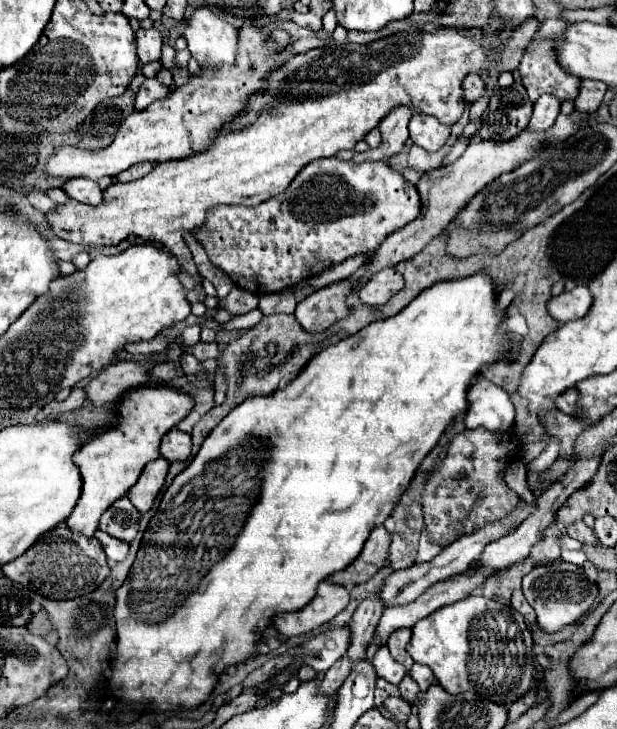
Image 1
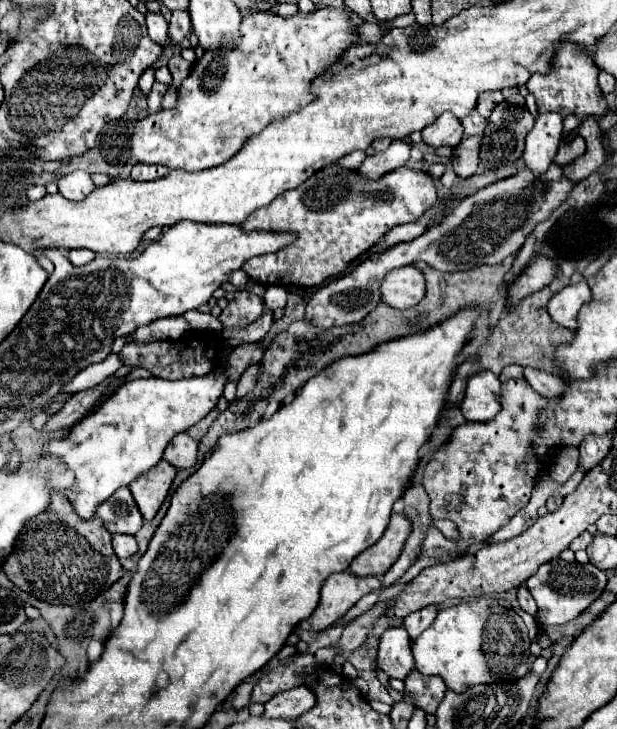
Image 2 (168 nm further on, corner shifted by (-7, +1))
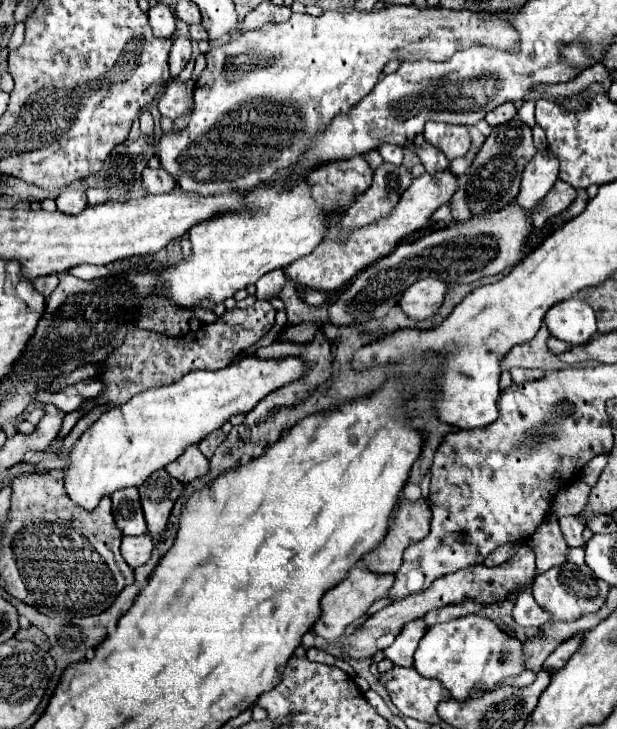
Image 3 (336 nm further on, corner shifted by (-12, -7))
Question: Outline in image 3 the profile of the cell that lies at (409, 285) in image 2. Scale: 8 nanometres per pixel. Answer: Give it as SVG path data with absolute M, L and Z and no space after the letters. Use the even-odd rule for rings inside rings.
M422 278L422 280L416 280L404 292L398 306L412 320L426 320L438 310L438 306L444 300L444 294L446 294L444 282L436 278Z

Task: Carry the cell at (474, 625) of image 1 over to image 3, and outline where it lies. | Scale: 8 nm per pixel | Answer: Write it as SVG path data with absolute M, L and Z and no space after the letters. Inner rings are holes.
M470 614L426 630L414 654L414 668L424 678L436 678L450 690L454 700L468 700L476 690L492 690L506 678L524 672L524 650L516 636L506 634L494 620Z

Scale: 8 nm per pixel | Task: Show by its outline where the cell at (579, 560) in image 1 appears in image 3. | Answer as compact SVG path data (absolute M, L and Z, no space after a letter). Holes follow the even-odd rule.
M548 514L544 518L540 528L532 534L532 538L528 538L528 546L536 552L538 572L560 566L568 560L570 546L566 544L566 540L558 528L558 518L554 514Z

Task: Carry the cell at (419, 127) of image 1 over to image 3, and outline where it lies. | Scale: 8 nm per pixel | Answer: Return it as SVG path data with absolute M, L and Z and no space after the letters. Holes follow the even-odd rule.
M428 122L424 128L424 138L434 148L442 150L450 162L458 156L464 156L470 148L470 134L466 126L452 126L446 122Z

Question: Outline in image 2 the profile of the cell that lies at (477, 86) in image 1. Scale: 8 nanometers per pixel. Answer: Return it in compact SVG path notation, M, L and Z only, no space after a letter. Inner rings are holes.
M487 92L487 94L481 94L479 96L479 102L477 102L477 112L483 116L483 118L489 118L493 108L497 104L503 102L503 94L501 92Z

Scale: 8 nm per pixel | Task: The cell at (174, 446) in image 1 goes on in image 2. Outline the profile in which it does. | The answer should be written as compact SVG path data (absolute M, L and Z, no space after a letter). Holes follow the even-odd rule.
M181 432L169 442L163 458L175 468L191 468L197 462L197 442L187 432Z

